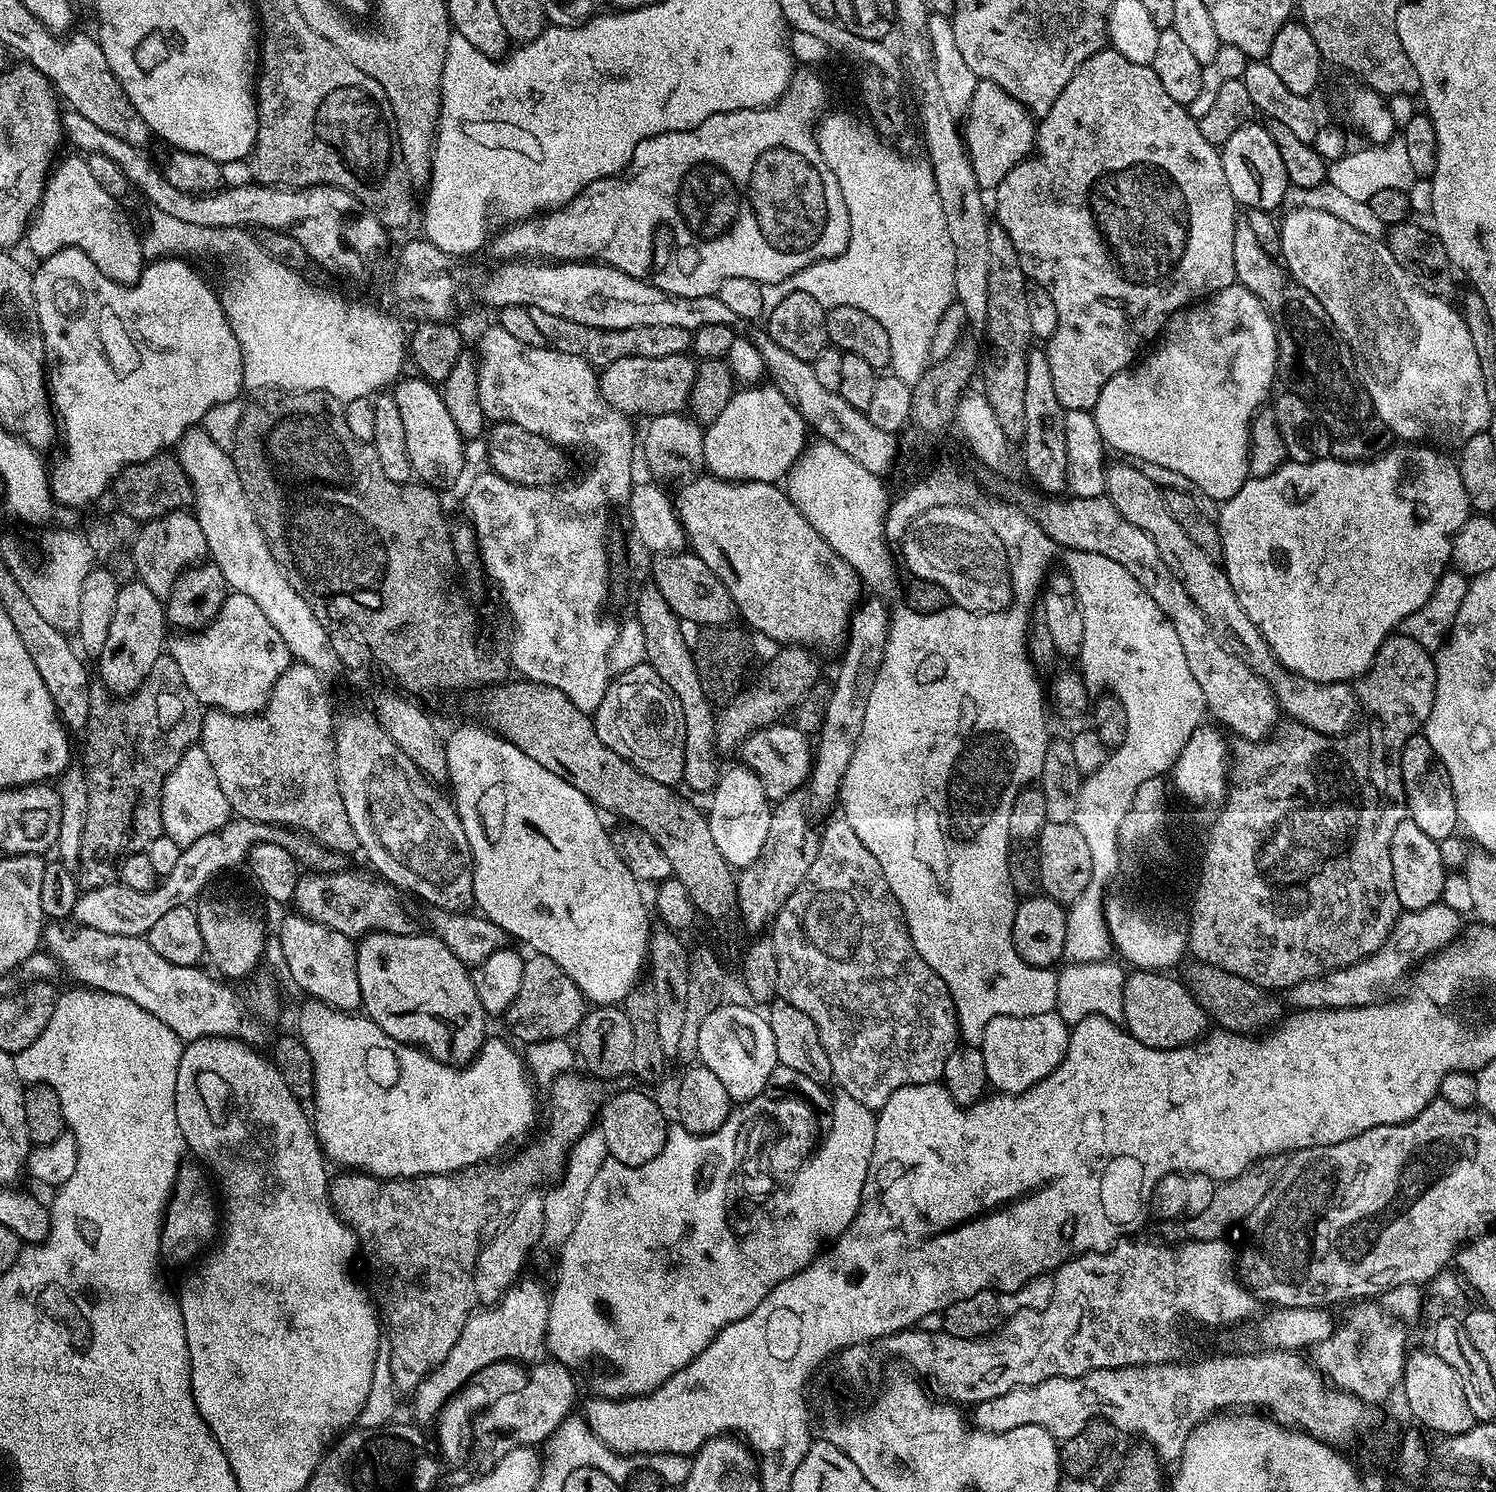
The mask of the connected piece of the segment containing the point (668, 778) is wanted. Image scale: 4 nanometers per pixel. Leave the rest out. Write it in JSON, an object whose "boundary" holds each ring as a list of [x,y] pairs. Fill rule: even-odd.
{"boundary":[[[645,662],[619,673],[609,683],[602,702],[594,713],[598,738],[624,760],[629,760],[654,782],[679,785],[683,778],[685,726],[678,698]]]}

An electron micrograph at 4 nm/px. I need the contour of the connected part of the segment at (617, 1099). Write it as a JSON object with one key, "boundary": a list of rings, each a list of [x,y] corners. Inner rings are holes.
{"boundary":[[[616,1092],[598,1108],[598,1128],[606,1138],[608,1155],[626,1166],[642,1166],[650,1158],[658,1158],[666,1146],[669,1127],[663,1110],[644,1092]]]}

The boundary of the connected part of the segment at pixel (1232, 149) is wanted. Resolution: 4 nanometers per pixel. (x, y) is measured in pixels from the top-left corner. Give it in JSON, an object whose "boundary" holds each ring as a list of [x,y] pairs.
{"boundary":[[[1256,123],[1242,126],[1238,134],[1233,134],[1223,144],[1220,153],[1222,170],[1226,170],[1226,186],[1230,186],[1230,194],[1234,194],[1237,205],[1272,212],[1280,203],[1285,203],[1290,185],[1286,166],[1282,166],[1282,158],[1278,155],[1278,146],[1274,146],[1274,138],[1270,138],[1263,123]]]}

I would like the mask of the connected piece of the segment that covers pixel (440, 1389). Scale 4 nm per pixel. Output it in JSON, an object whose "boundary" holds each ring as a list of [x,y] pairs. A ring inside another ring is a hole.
{"boundary":[[[521,1278],[495,1304],[473,1311],[466,1326],[462,1326],[462,1334],[458,1334],[458,1342],[454,1342],[454,1350],[450,1350],[450,1354],[446,1354],[446,1358],[437,1368],[429,1372],[416,1387],[415,1423],[420,1426],[431,1425],[443,1404],[483,1367],[499,1360],[539,1361],[546,1352],[549,1305],[550,1292],[547,1287],[540,1288],[538,1281]]]}

